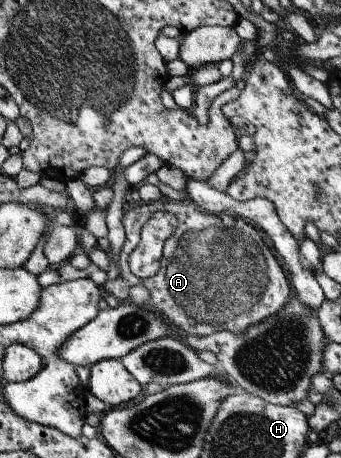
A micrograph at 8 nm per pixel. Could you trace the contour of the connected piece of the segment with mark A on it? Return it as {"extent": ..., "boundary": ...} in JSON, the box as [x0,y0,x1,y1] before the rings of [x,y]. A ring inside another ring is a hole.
{"extent":[101,196,290,337],"boundary":[[[187,196],[167,210],[174,215],[176,228],[163,244],[156,274],[140,281],[127,267],[127,256],[137,245],[139,231],[152,213],[152,203],[148,201],[125,208],[121,218],[125,239],[118,255],[120,273],[116,279],[104,281],[101,286],[104,294],[111,294],[123,303],[132,285],[142,285],[148,289],[152,299],[150,307],[158,317],[185,335],[195,337],[218,331],[240,335],[284,309],[290,297],[288,281],[252,225],[235,214],[206,213]]]}

